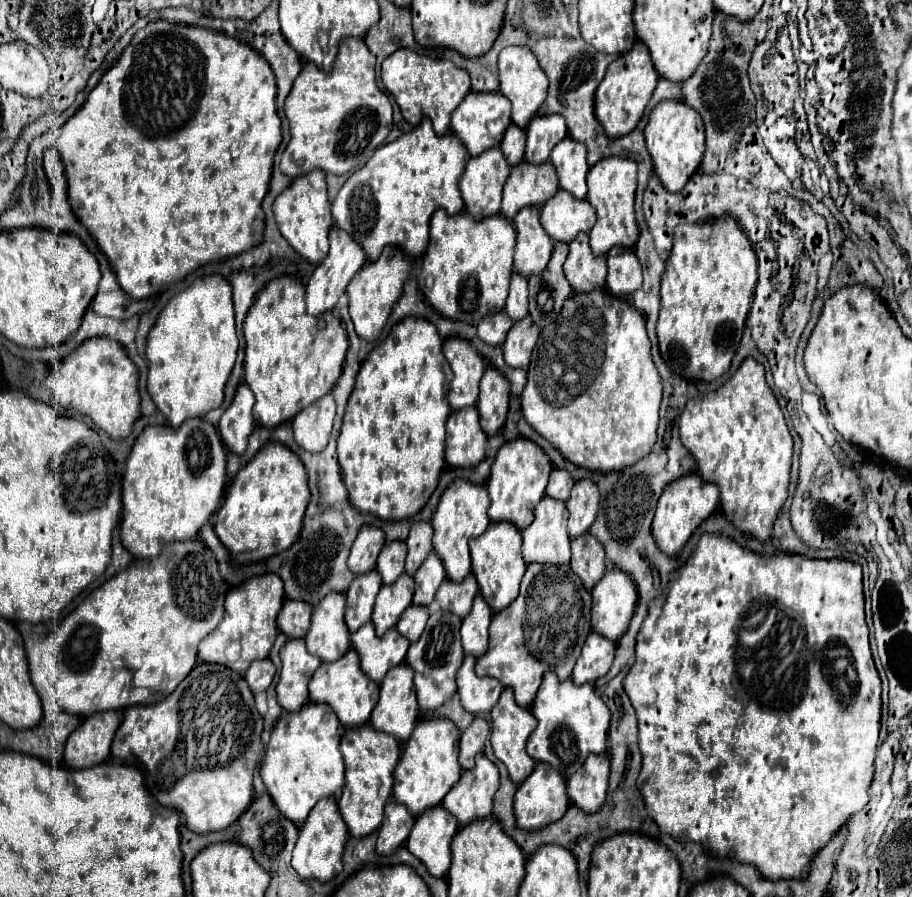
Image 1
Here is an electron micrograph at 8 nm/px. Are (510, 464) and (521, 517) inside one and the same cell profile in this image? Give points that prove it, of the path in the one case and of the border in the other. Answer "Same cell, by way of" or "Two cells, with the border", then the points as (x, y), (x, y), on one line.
Same cell, by way of (521, 476), (517, 503), (517, 516)

